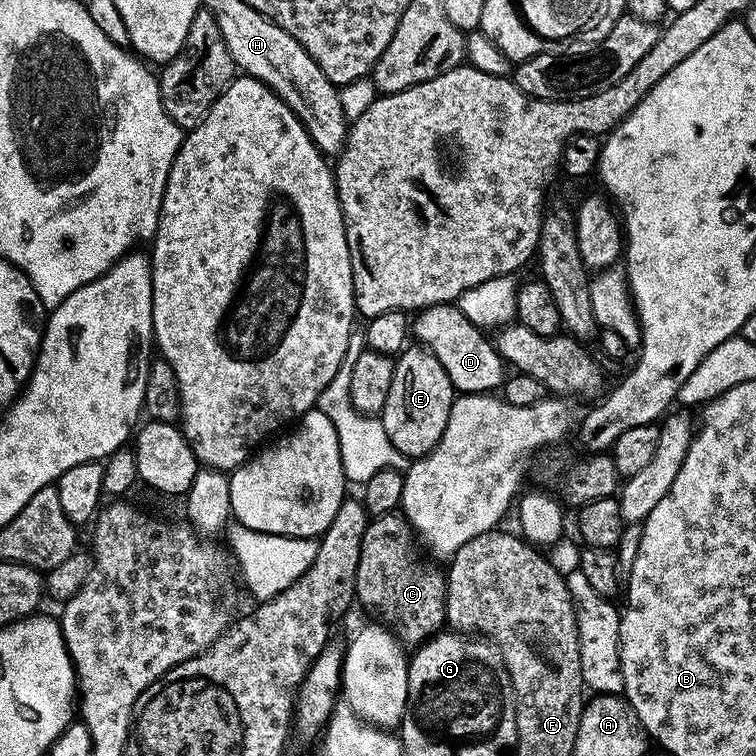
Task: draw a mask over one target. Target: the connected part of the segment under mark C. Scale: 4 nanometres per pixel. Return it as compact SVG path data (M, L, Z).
M385 514L369 519L366 534L362 534L362 558L358 558L356 579L355 599L377 612L379 619L408 646L423 645L446 624L445 573L438 565L424 561L416 542L414 529L403 515Z

